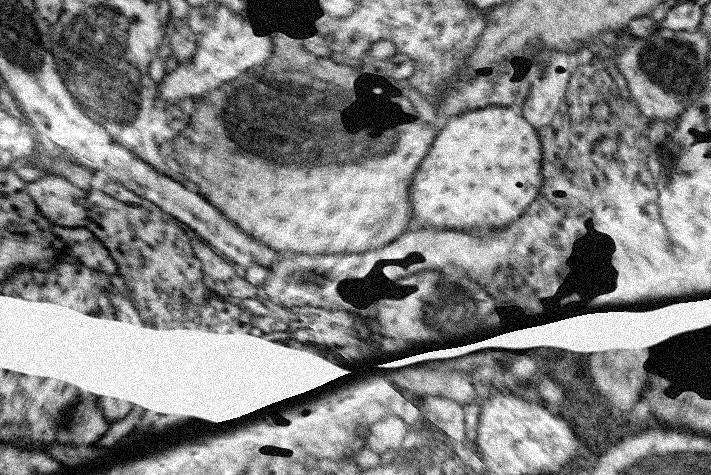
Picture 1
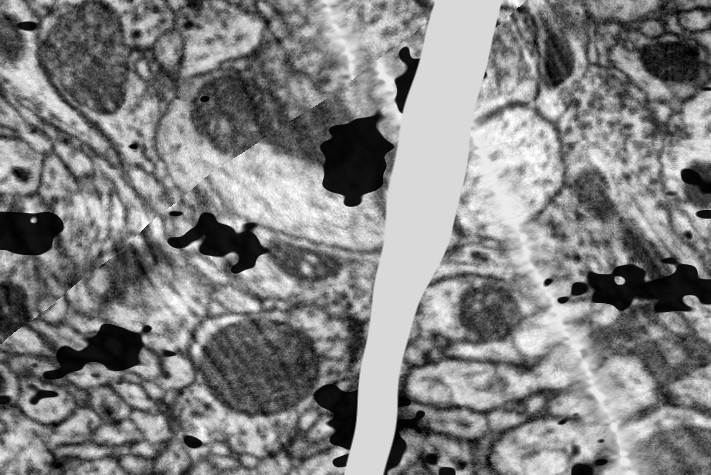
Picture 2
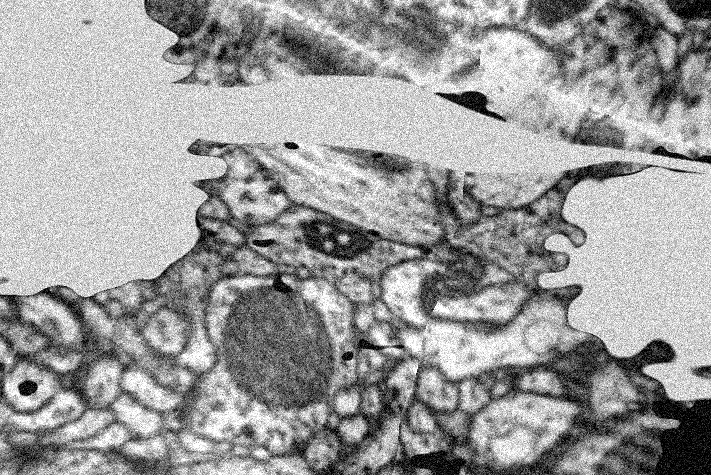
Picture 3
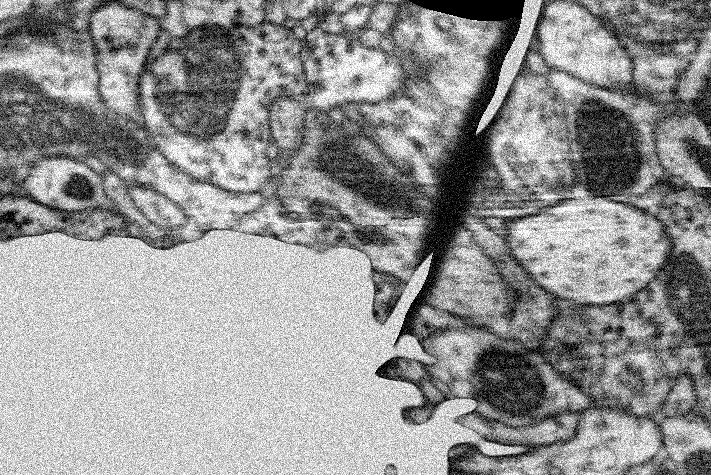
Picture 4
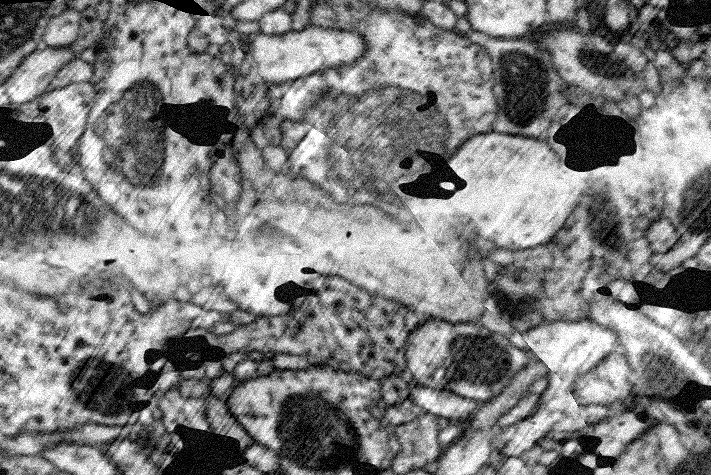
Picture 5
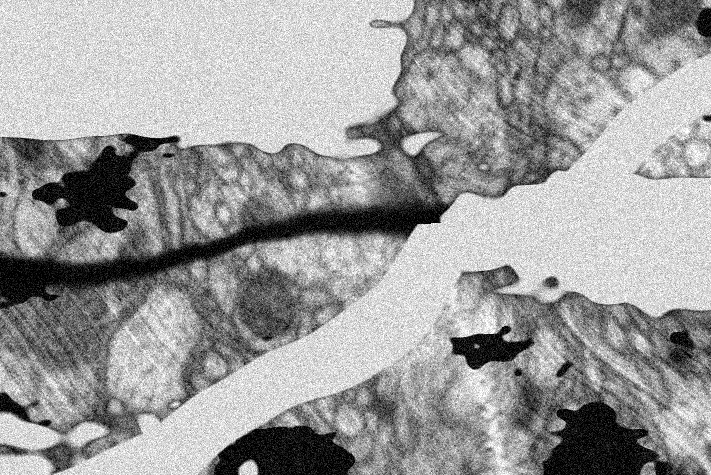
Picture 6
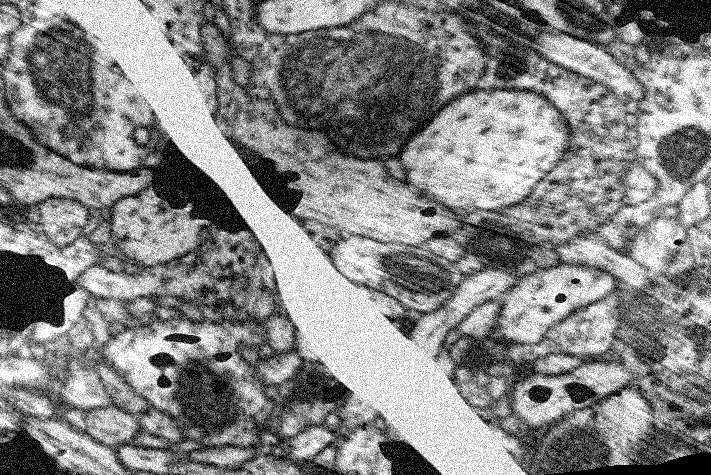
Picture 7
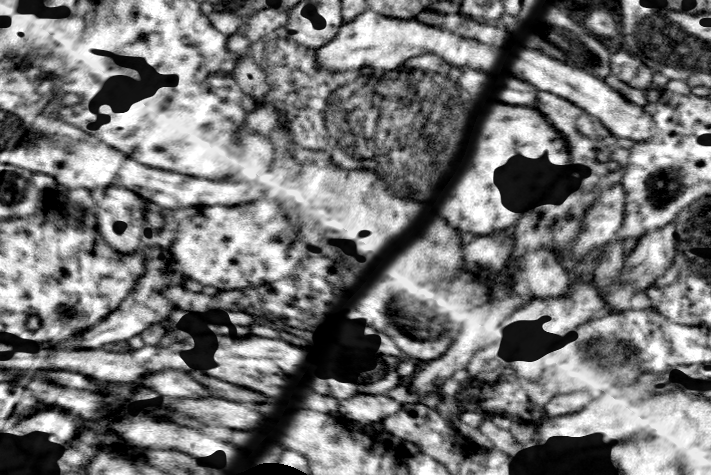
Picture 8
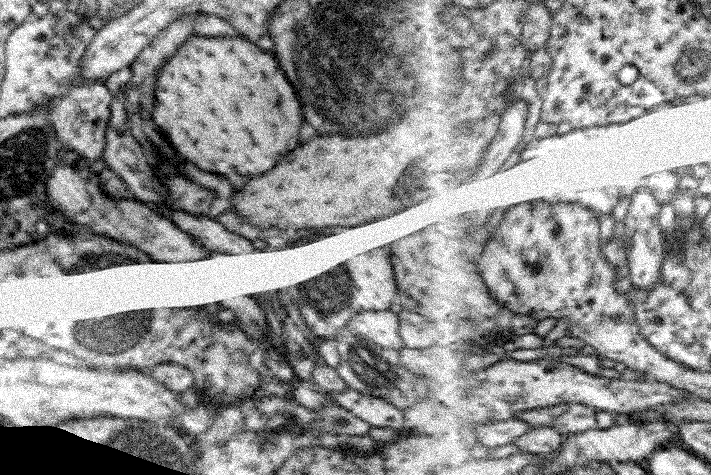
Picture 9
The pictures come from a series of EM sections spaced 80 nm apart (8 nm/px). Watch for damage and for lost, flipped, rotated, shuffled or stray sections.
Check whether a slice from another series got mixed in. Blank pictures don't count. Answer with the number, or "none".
6

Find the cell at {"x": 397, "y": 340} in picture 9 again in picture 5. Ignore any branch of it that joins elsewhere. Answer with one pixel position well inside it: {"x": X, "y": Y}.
{"x": 443, "y": 404}

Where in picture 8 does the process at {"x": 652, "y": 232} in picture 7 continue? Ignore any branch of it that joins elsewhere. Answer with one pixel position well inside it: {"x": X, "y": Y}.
{"x": 607, "y": 270}

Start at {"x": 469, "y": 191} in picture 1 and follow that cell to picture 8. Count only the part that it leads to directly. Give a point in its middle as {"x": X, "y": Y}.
{"x": 483, "y": 157}

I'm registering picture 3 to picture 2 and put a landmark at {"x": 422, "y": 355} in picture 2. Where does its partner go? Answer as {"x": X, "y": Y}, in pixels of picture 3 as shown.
{"x": 392, "y": 340}

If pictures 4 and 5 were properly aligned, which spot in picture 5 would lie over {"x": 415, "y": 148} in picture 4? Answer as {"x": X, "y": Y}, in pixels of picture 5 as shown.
{"x": 304, "y": 112}

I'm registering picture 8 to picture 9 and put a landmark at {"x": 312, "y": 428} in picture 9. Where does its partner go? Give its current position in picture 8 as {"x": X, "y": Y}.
{"x": 434, "y": 438}

